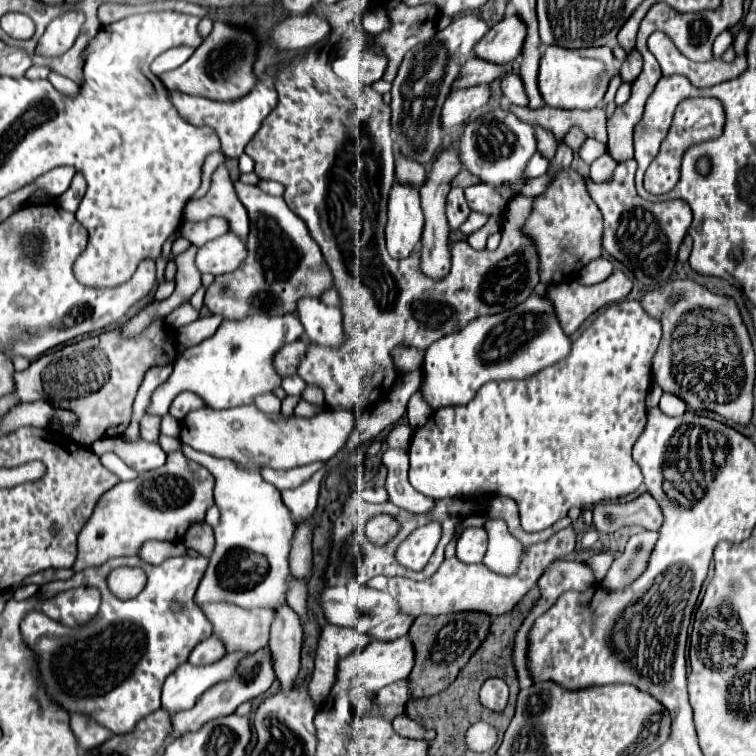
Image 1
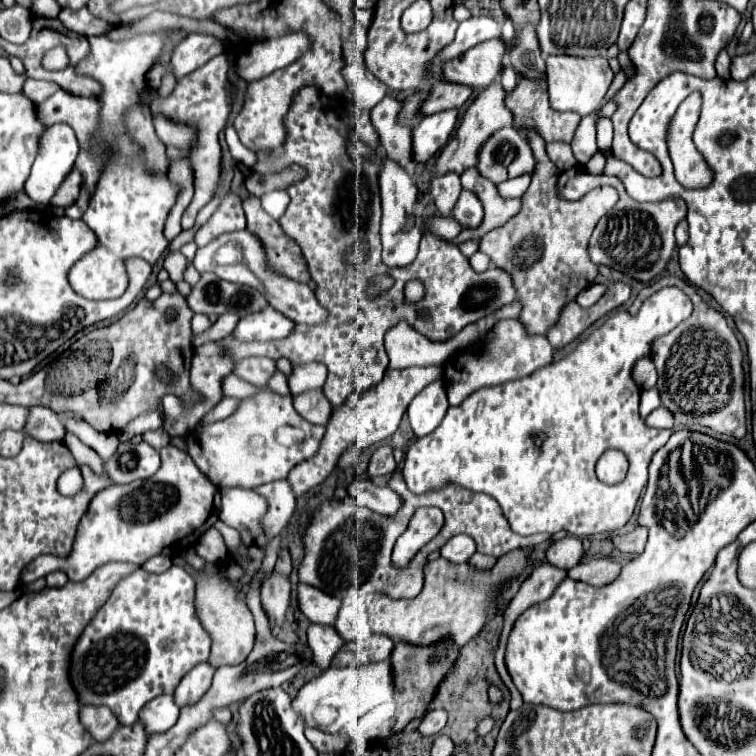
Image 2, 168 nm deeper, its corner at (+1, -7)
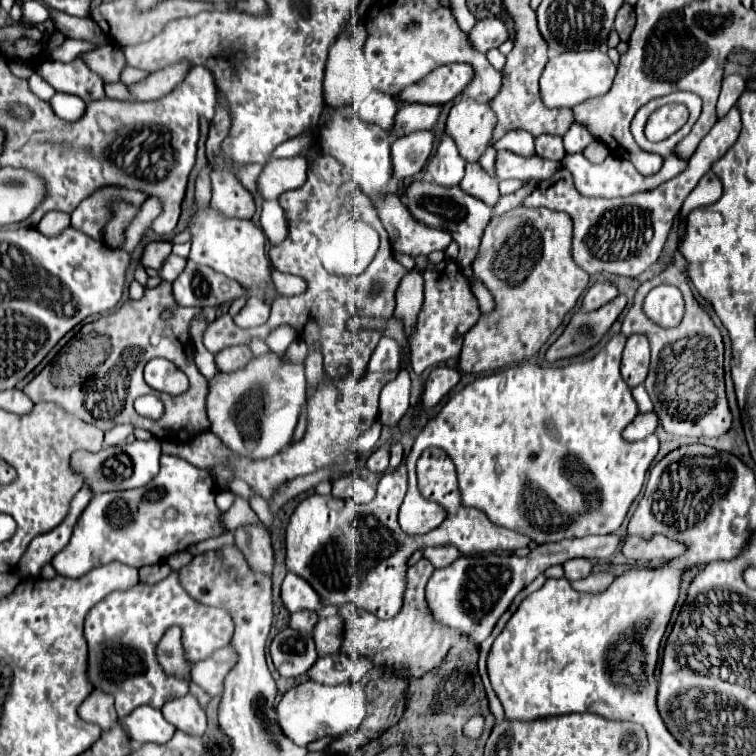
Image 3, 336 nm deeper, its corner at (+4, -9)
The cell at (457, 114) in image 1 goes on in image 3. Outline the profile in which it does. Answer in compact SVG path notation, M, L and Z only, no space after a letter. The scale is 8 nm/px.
M430 130L414 132L392 142L392 178L410 178L422 170L434 144Z

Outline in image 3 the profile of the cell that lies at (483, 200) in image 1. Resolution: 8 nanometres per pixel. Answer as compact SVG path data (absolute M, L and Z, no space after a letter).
M412 182L406 192L404 192L404 204L410 210L410 214L414 214L414 218L426 226L438 228L438 230L448 230L450 234L458 232L458 236L462 236L462 266L470 266L472 260L478 254L478 246L480 246L480 238L482 232L486 228L486 224L492 218L492 208L488 208L484 202L476 200L474 196L464 194L464 190L460 186L436 186L436 182Z

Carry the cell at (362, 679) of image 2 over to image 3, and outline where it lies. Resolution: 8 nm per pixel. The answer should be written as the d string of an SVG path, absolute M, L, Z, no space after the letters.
M304 682L290 688L282 696L276 712L280 730L284 730L284 734L296 742L296 746L306 746L326 736L336 738L350 732L354 726L358 726L358 718L362 718L362 706L366 706L366 694L358 684L344 682L340 686L324 686L316 682Z

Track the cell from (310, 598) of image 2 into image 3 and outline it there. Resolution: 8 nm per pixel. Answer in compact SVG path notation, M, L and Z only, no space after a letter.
M286 574L284 582L282 582L282 602L288 608L288 612L296 612L296 610L314 610L318 612L322 608L318 594L312 590L312 586L308 586L308 582L304 582L304 578L296 576L296 574Z

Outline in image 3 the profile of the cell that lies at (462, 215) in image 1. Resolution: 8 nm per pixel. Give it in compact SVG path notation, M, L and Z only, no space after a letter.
M444 134L436 148L436 154L426 164L426 174L440 186L456 186L464 176L464 166L466 160L460 156L454 140Z

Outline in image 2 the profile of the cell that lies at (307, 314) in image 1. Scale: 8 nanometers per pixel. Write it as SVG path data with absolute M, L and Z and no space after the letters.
M247 230L227 232L227 234L221 234L219 238L215 238L213 242L209 242L207 246L199 248L193 258L193 266L197 268L199 274L211 272L211 274L219 276L221 280L235 282L235 284L247 284L247 286L261 290L267 296L269 306L283 312L295 324L323 324L323 320L327 320L329 312L325 308L321 308L313 290L307 284L299 284L299 282L287 280L283 276L275 276L271 272L271 268L267 266L263 252L265 250L255 234L251 234Z

